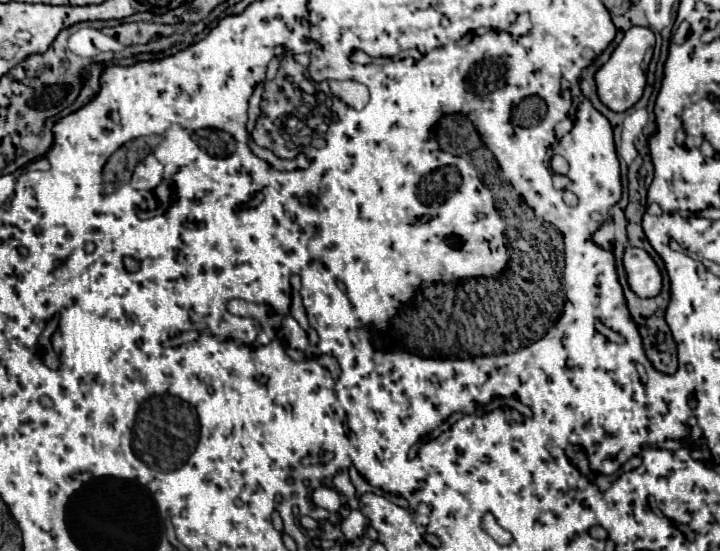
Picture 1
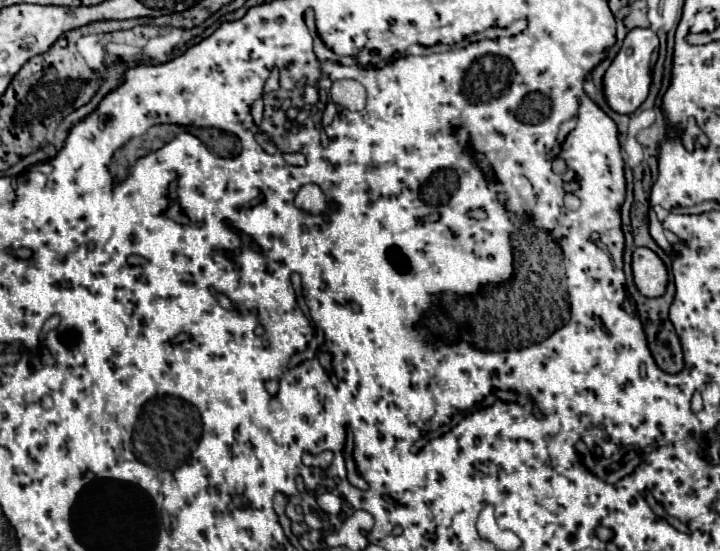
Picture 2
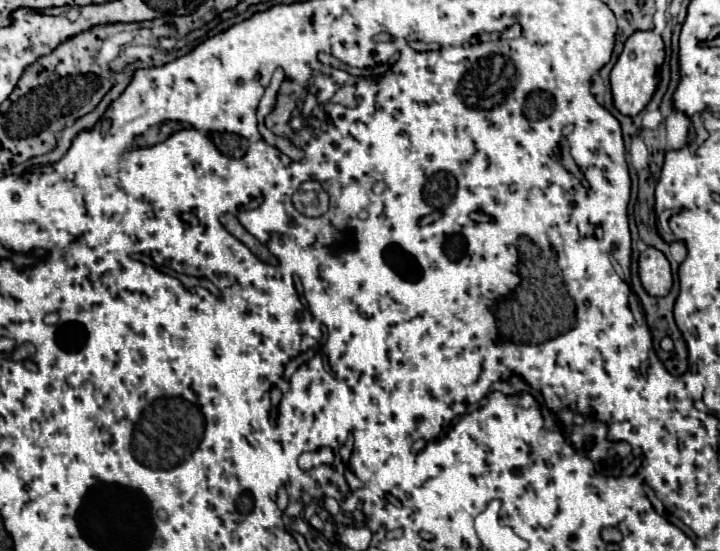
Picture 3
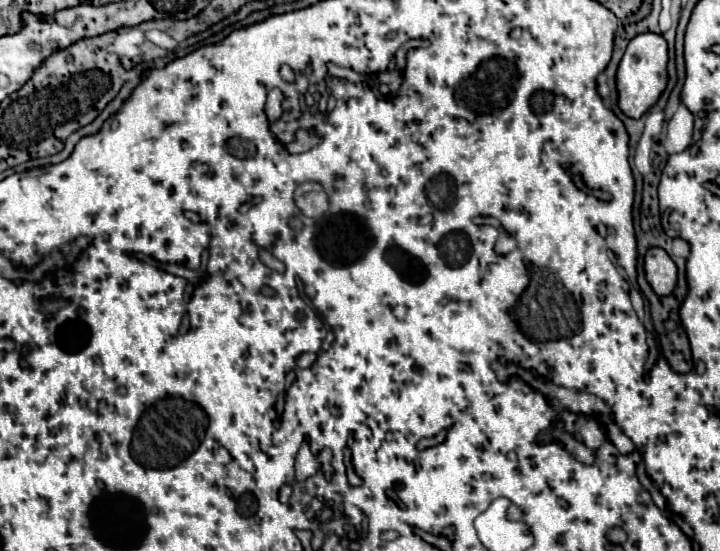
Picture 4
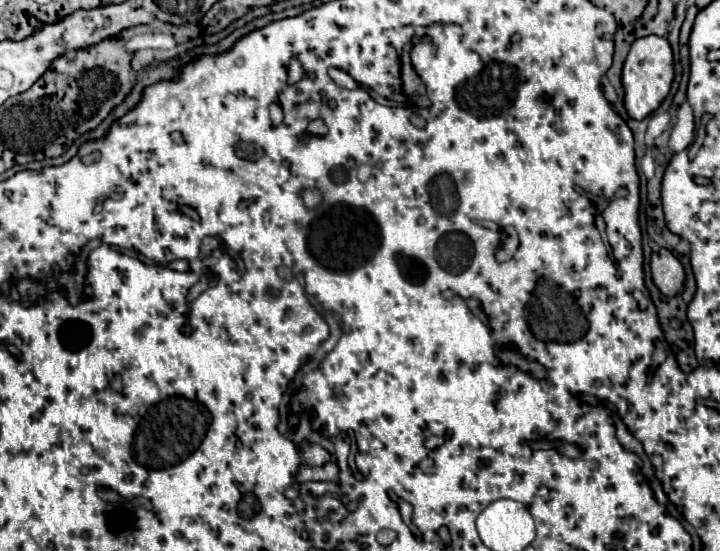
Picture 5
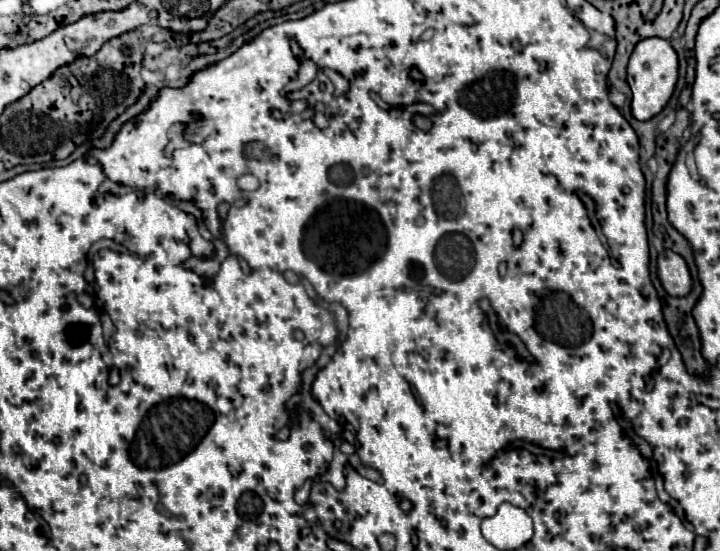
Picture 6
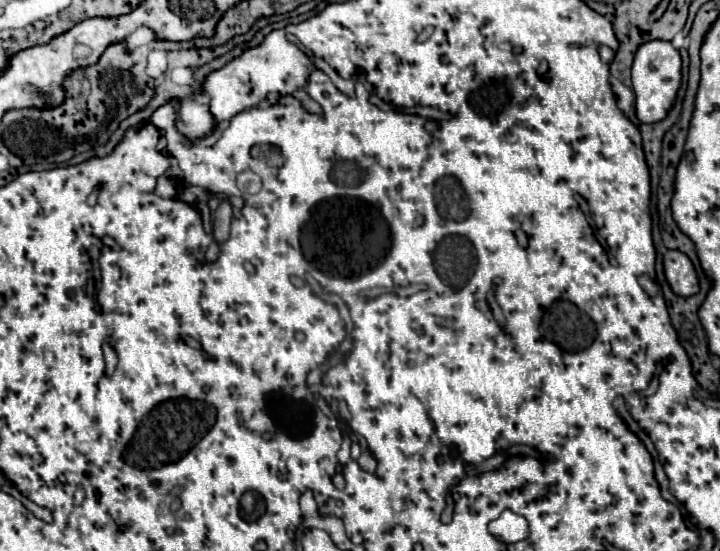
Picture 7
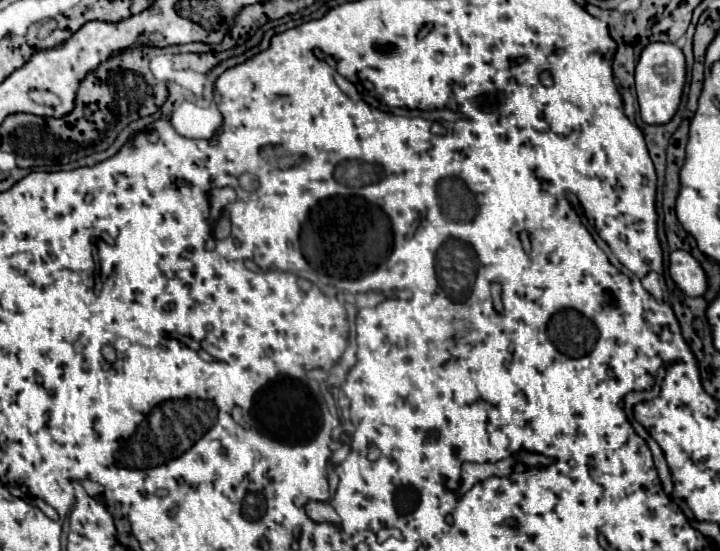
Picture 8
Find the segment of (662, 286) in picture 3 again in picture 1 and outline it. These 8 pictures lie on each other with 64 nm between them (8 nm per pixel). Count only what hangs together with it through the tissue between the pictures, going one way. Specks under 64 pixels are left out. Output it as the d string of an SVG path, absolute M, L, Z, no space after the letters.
M626 248L624 268L628 274L630 288L640 298L654 298L662 290L662 272L652 256L642 248Z

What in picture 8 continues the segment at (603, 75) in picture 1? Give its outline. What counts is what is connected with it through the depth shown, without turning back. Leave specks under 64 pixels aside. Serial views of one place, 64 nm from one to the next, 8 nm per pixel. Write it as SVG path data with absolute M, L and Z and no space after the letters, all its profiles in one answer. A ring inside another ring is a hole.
M652 42L644 48L638 66L636 66L636 92L640 102L640 116L646 124L666 124L674 118L682 90L686 84L686 58L676 44L666 42ZM660 68L668 68L668 74L660 74Z

